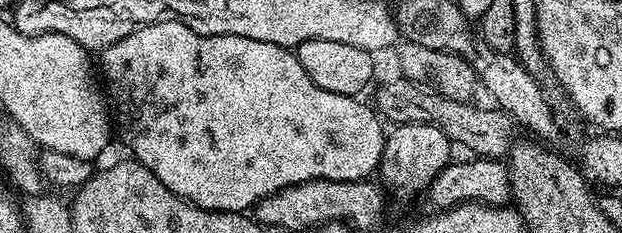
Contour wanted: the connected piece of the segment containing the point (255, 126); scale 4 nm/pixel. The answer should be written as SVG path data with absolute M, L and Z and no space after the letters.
M167 17L158 20L157 23L143 23L135 31L128 33L128 37L103 49L100 59L102 59L100 79L104 84L109 106L112 108L117 138L119 135L126 142L127 149L134 154L131 156L145 165L169 191L209 211L246 213L264 197L288 185L300 185L304 181L317 179L345 183L366 181L377 172L378 162L382 159L386 131L377 110L369 102L361 103L363 100L353 95L328 93L320 89L320 85L316 85L316 81L312 81L308 73L304 73L304 65L300 65L297 54L291 48L272 45L268 41L252 41L248 37L235 35L201 35L188 25L184 25L181 19Z

